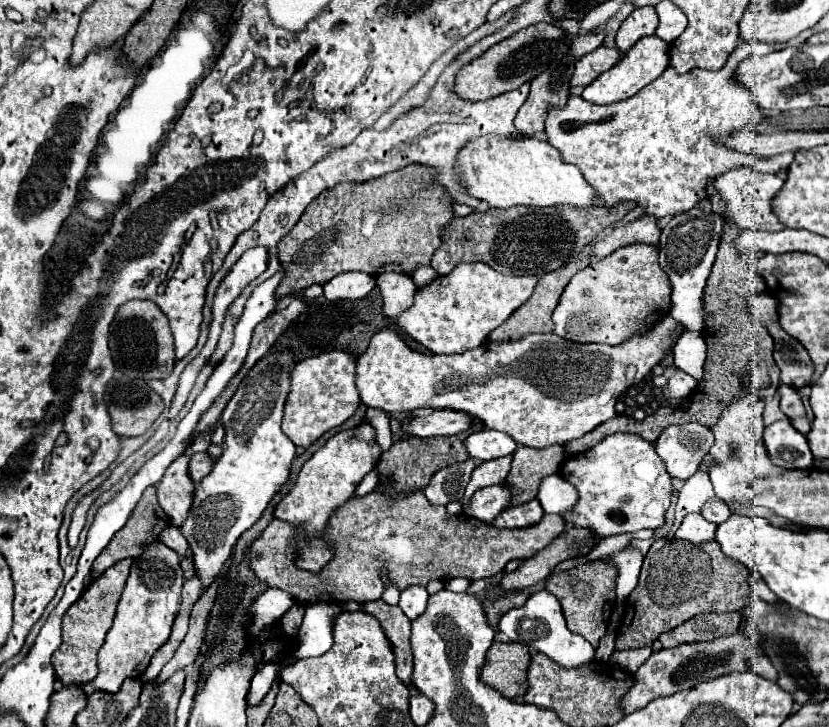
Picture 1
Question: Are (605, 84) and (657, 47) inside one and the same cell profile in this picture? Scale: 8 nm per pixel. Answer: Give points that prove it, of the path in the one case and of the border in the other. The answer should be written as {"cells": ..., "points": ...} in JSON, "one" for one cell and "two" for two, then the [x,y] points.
{"cells":"one","points":[[608,83],[637,51]]}

